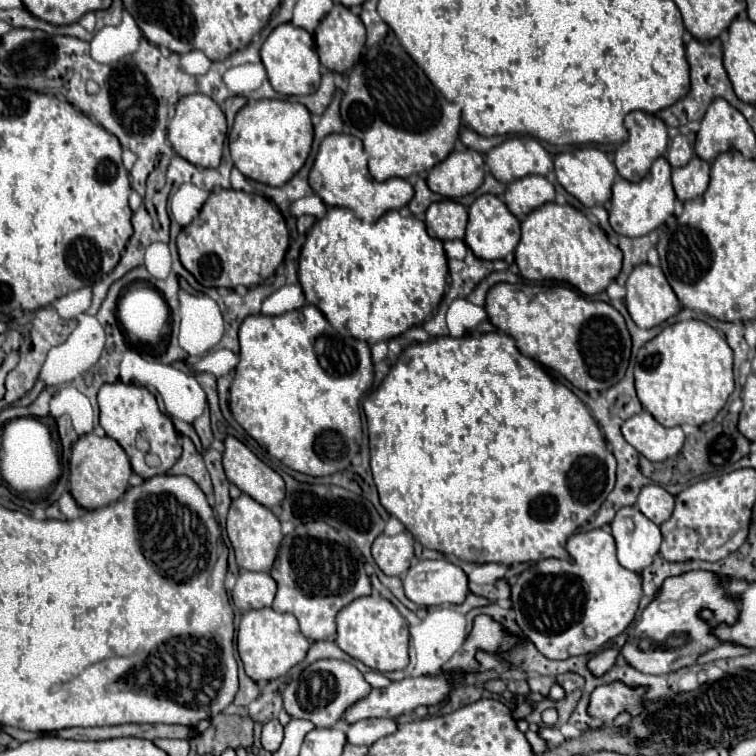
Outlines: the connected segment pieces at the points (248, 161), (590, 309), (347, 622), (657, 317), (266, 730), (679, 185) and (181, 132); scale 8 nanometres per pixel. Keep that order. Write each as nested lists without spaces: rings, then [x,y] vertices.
[[[259,99],[247,103],[237,115],[229,133],[229,149],[235,167],[249,179],[279,187],[299,171],[313,143],[311,113],[301,103],[281,99]]]
[[[497,283],[487,293],[485,309],[489,313],[489,321],[501,329],[503,333],[511,335],[519,347],[519,351],[543,367],[549,367],[561,373],[571,385],[581,391],[605,391],[623,379],[629,357],[631,357],[631,337],[625,325],[623,315],[605,301],[593,301],[577,293],[567,285],[531,285],[531,295],[525,291],[527,285],[511,285],[511,283]]]
[[[377,593],[355,599],[337,615],[337,645],[353,659],[381,673],[405,669],[409,663],[407,621],[393,607],[393,603]]]
[[[643,263],[635,267],[625,283],[625,305],[633,321],[643,327],[657,327],[681,311],[679,299],[667,283],[661,267]]]
[[[277,719],[265,723],[263,725],[263,733],[261,733],[263,749],[267,749],[269,753],[275,753],[279,749],[281,741],[283,741],[283,725]]]
[[[697,155],[685,165],[673,169],[673,189],[679,201],[687,201],[705,193],[709,185],[709,163]]]
[[[203,93],[185,95],[177,103],[175,117],[171,119],[171,123],[167,127],[167,137],[169,137],[175,153],[181,155],[183,159],[187,159],[189,163],[201,165],[201,167],[219,167],[223,143],[227,137],[227,121],[225,121],[221,107],[211,97],[207,97]]]

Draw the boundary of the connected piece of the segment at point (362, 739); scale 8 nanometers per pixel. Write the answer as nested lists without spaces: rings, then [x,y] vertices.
[[[363,719],[345,727],[345,735],[351,745],[373,745],[377,739],[395,731],[397,723],[393,719]]]

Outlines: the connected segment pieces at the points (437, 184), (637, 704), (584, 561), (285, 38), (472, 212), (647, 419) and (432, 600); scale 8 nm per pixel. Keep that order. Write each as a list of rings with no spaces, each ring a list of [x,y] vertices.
[[[453,151],[429,171],[427,185],[431,191],[455,199],[473,193],[483,183],[483,175],[483,157],[477,151]]]
[[[619,681],[611,685],[597,687],[591,693],[591,705],[589,705],[589,715],[595,719],[603,719],[605,725],[613,723],[613,719],[621,711],[629,711],[631,715],[639,715],[643,711],[643,693],[645,687],[627,687]]]
[[[605,529],[575,533],[567,541],[567,551],[571,561],[543,559],[525,569],[511,587],[511,603],[519,629],[549,659],[567,659],[571,655],[593,655],[601,651],[609,639],[623,633],[633,621],[643,595],[641,577],[619,565],[615,557],[615,539]]]
[[[291,23],[277,25],[271,35],[265,39],[261,47],[261,61],[267,69],[269,83],[277,93],[283,95],[309,95],[319,89],[321,71],[319,71],[319,57],[315,51],[315,39],[311,33],[295,27]]]
[[[481,195],[469,207],[469,223],[467,223],[465,243],[469,245],[469,249],[475,255],[479,255],[479,259],[487,259],[487,261],[505,259],[509,253],[513,253],[513,249],[519,243],[519,221],[515,215],[511,215],[507,205],[499,197]]]
[[[641,411],[621,425],[621,433],[649,461],[663,461],[681,451],[685,433],[681,427],[663,427],[649,411]]]
[[[419,561],[403,577],[405,595],[421,605],[461,605],[469,593],[467,575],[449,561]]]

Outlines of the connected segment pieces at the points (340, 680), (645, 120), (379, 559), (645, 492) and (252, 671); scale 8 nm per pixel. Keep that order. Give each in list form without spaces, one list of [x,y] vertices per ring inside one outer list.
[[[321,659],[311,663],[297,679],[291,679],[283,689],[283,707],[289,717],[307,719],[315,727],[333,727],[341,721],[343,713],[359,699],[371,693],[371,685],[363,679],[361,671],[339,659]]]
[[[633,111],[625,117],[629,139],[615,151],[615,167],[627,181],[639,181],[647,175],[651,163],[667,151],[667,125],[643,111]]]
[[[399,533],[399,535],[379,535],[371,547],[375,563],[385,575],[403,575],[413,559],[413,535]]]
[[[649,483],[641,489],[639,499],[637,499],[637,507],[655,525],[661,525],[663,521],[667,521],[671,517],[673,501],[675,501],[675,497],[669,495],[661,485]]]
[[[271,607],[243,613],[237,631],[237,653],[243,661],[245,673],[251,679],[255,681],[277,679],[297,663],[301,663],[307,651],[309,651],[309,641],[301,633],[299,623],[291,613],[277,613]]]

